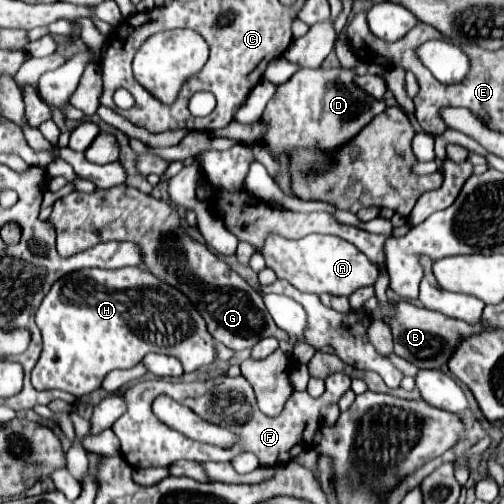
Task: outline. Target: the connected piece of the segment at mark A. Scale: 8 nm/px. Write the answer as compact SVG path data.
M273 235L263 247L267 267L271 267L279 279L287 279L293 287L307 293L331 293L349 297L355 289L375 285L379 269L349 241L331 235L307 235L303 239L283 239Z

